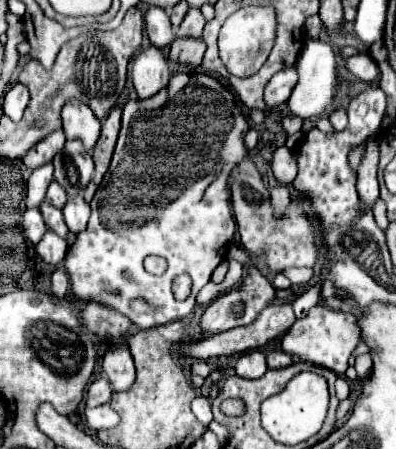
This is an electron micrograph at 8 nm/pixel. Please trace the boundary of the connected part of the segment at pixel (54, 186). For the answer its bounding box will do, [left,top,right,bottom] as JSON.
[47,182,67,208]

